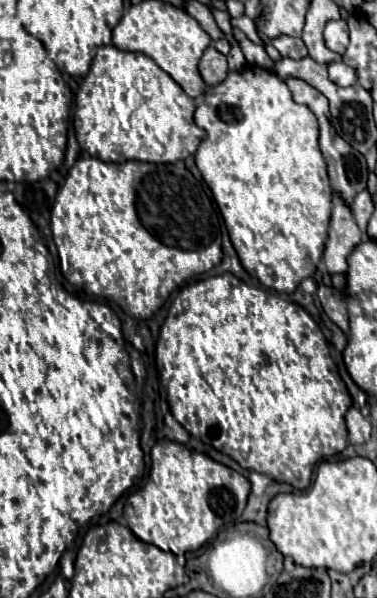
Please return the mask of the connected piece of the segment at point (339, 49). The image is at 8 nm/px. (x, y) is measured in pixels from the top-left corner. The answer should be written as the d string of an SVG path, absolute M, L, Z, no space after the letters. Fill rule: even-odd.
M338 19L338 21L328 21L326 23L326 29L324 29L324 43L328 49L336 51L336 53L344 53L346 47L348 47L348 25L344 19Z

